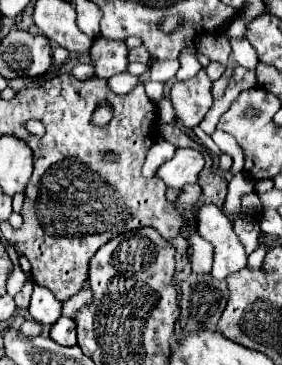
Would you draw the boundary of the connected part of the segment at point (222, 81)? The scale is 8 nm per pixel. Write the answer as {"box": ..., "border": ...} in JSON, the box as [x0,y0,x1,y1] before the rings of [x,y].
{"box":[212,65,235,99],"border":[[[228,65],[223,75],[214,82],[212,88],[213,99],[222,97],[222,95],[224,94],[224,90],[228,85],[229,79],[233,74],[234,68],[235,67],[233,65]]]}

